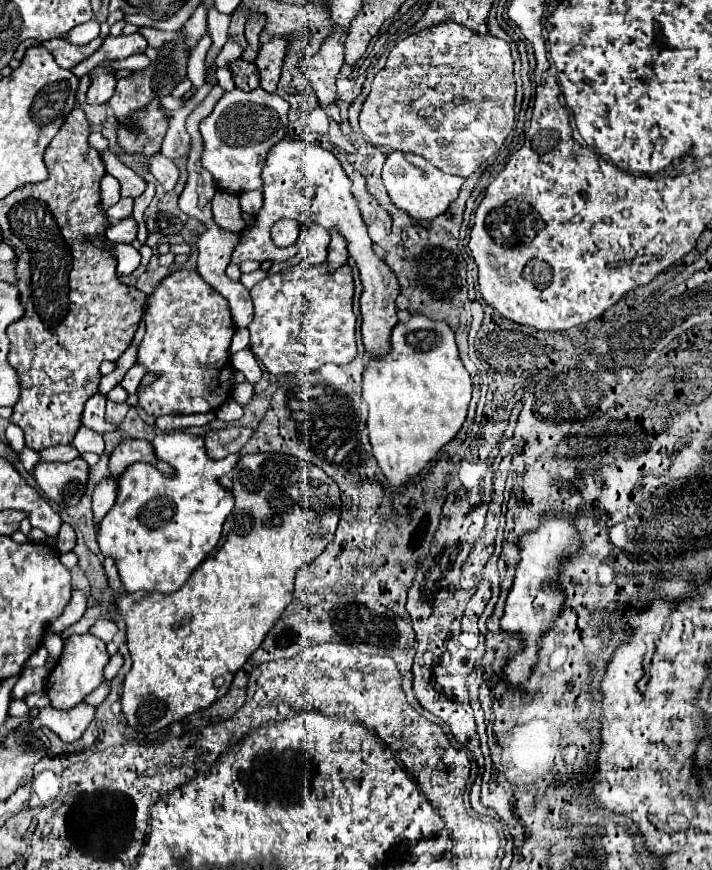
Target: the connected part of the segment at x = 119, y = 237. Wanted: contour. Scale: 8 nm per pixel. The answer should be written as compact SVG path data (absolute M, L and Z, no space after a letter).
M127 217L123 221L113 223L107 229L107 239L111 239L113 243L131 243L137 237L137 221L133 217Z

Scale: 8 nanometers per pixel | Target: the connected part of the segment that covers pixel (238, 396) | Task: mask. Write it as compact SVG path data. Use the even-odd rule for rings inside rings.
M243 381L239 383L235 389L233 389L233 399L239 403L239 405L249 405L251 399L253 399L253 383L249 381Z

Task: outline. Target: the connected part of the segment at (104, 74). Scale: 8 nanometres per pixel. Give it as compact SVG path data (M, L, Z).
M97 67L97 69L91 71L93 81L91 81L91 87L87 91L87 101L85 103L103 105L113 97L117 79L111 73L113 73L113 69L103 69L103 67Z

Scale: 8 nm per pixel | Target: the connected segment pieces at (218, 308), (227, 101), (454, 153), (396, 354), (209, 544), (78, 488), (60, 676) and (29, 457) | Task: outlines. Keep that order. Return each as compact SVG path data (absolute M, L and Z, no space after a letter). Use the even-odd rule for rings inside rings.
M179 269L153 289L143 321L145 337L137 349L137 363L153 373L155 381L137 389L139 407L153 417L217 411L233 389L229 345L235 325L227 299L209 287L197 271Z
M261 87L253 93L231 91L223 95L209 117L199 125L203 137L201 165L209 171L221 191L241 195L261 189L261 171L269 149L285 137L289 103L277 93L267 93Z
M441 23L395 45L387 65L373 79L359 125L369 143L415 153L450 175L469 177L505 143L515 121L515 79L509 45L491 35L475 35L459 23Z
M413 315L405 325L397 325L391 333L391 353L379 359L371 359L363 371L363 401L367 403L367 429L373 445L373 457L377 459L383 475L395 487L405 485L413 475L419 475L437 453L455 439L467 417L467 405L471 401L471 377L463 367L453 331L439 321L431 321L423 315Z
M185 431L159 433L152 441L155 455L169 463L175 473L163 475L151 463L133 463L117 479L117 501L99 523L99 547L103 555L111 555L119 569L121 583L127 593L145 589L159 593L177 591L193 573L193 569L207 557L221 537L221 525L233 509L233 493L219 485L219 477L235 467L235 457L213 461L205 453L203 437L189 435Z
M81 457L69 463L39 463L33 475L41 491L51 501L63 503L65 507L73 507L81 501L85 493L89 465Z
M89 633L69 637L65 641L59 663L55 665L55 669L51 671L51 675L47 679L47 695L51 699L51 705L55 709L63 709L63 711L77 707L95 687L101 685L107 663L109 663L109 653L105 649L105 643L101 643L101 639L97 639Z
M25 447L25 449L19 453L19 459L21 459L21 463L23 463L23 467L25 467L27 471L33 471L33 467L41 461L41 455L39 455L37 451L31 451L29 447Z

